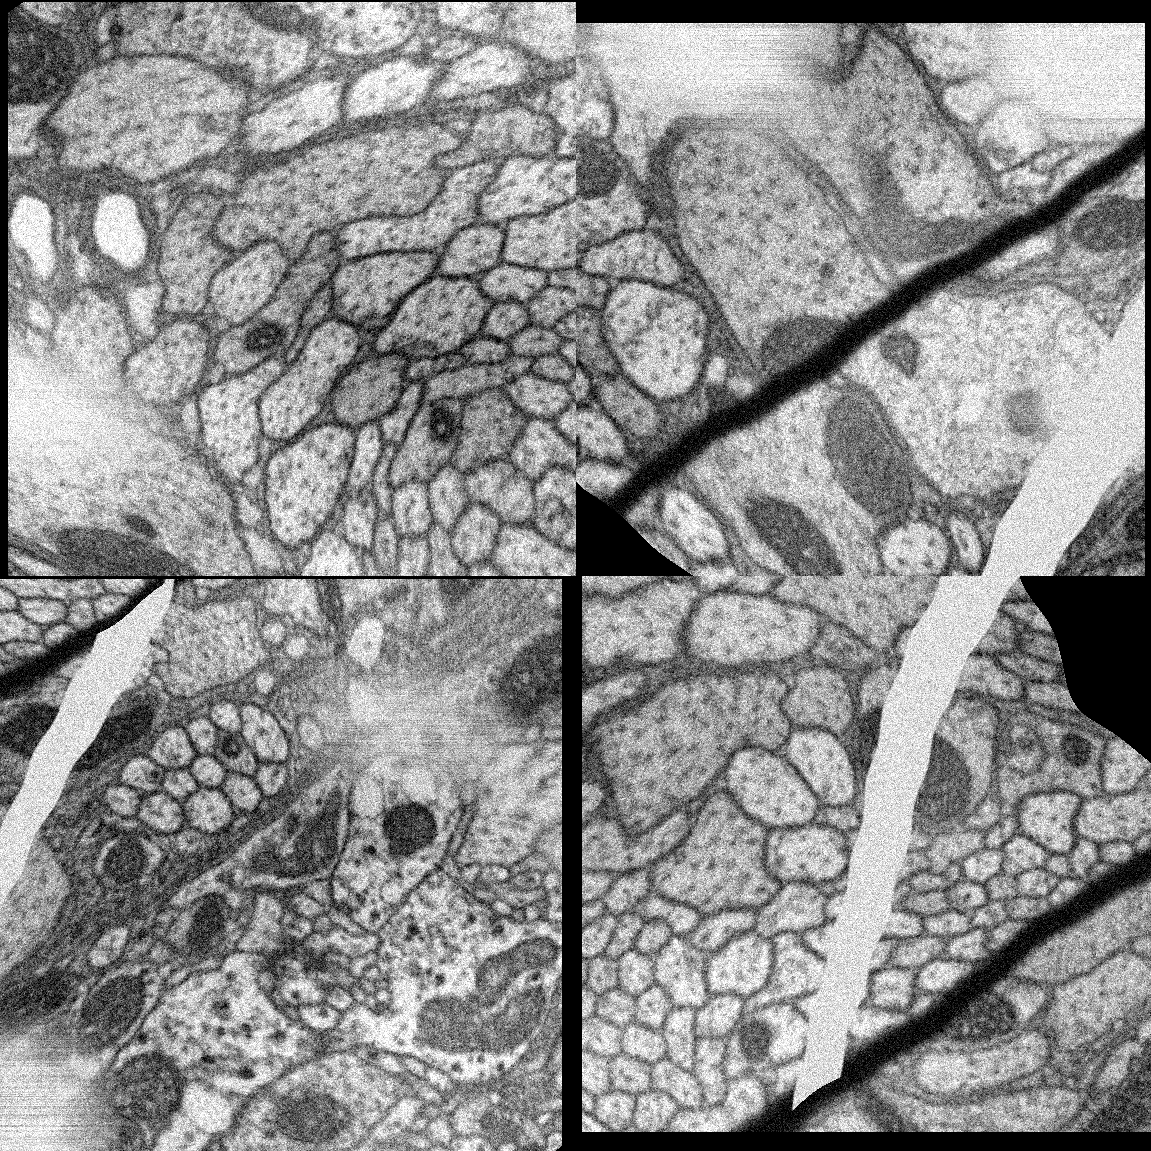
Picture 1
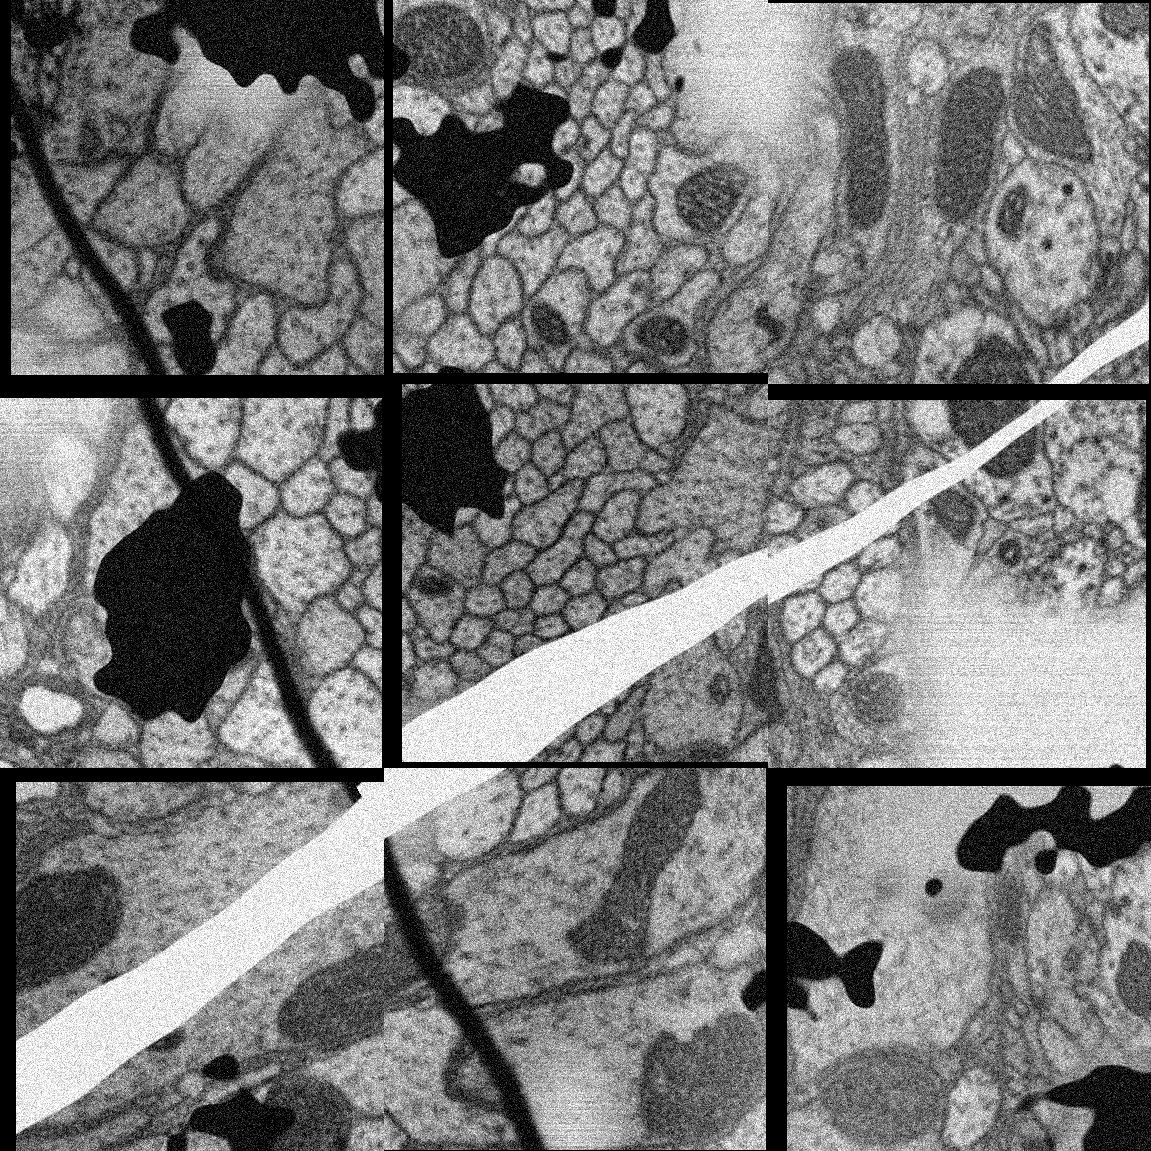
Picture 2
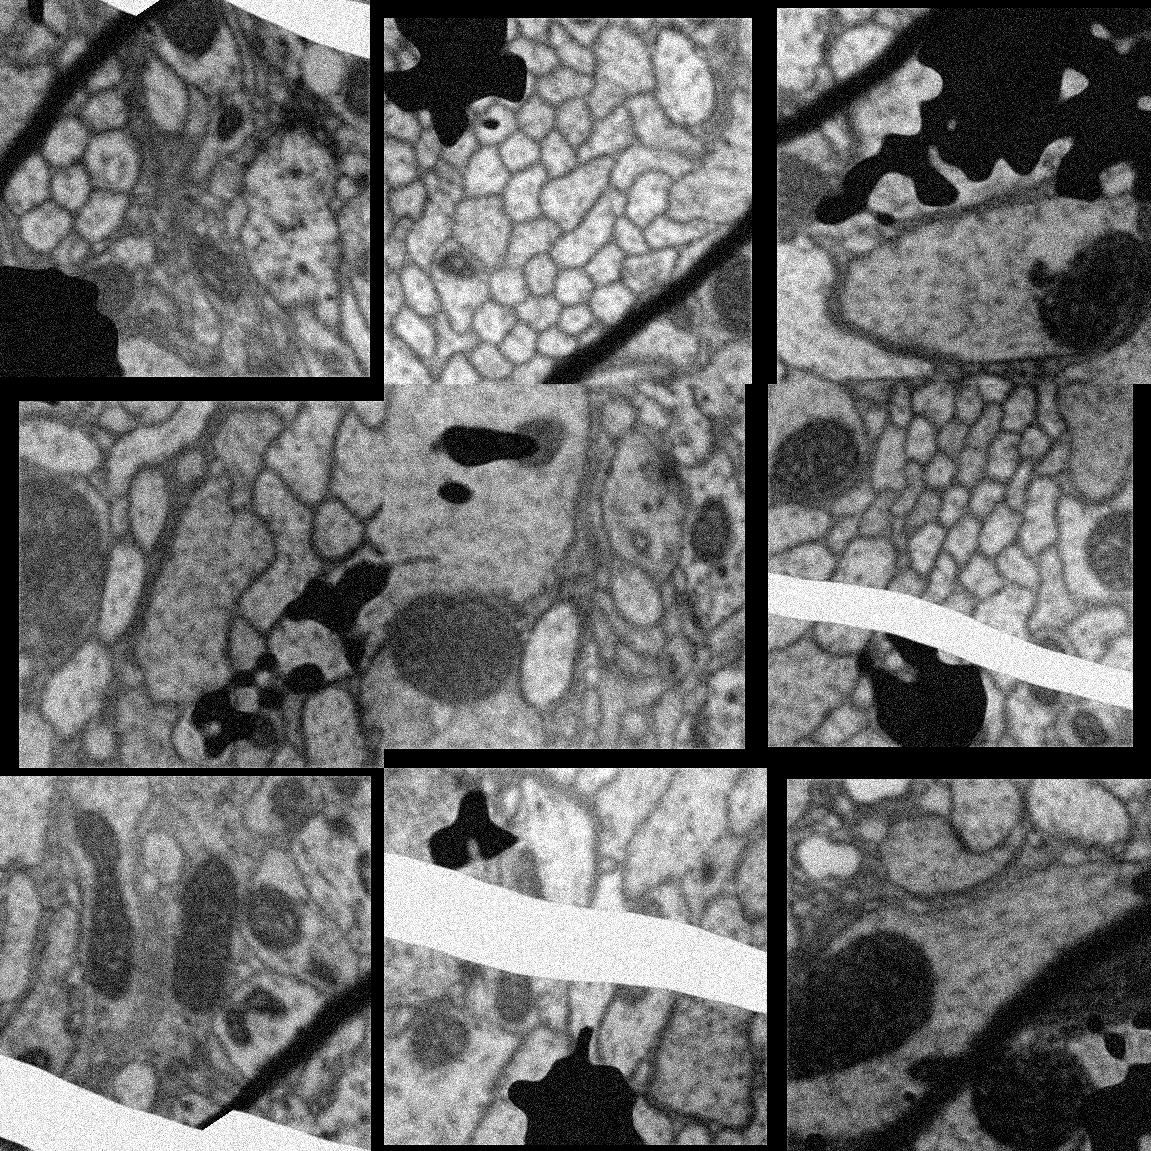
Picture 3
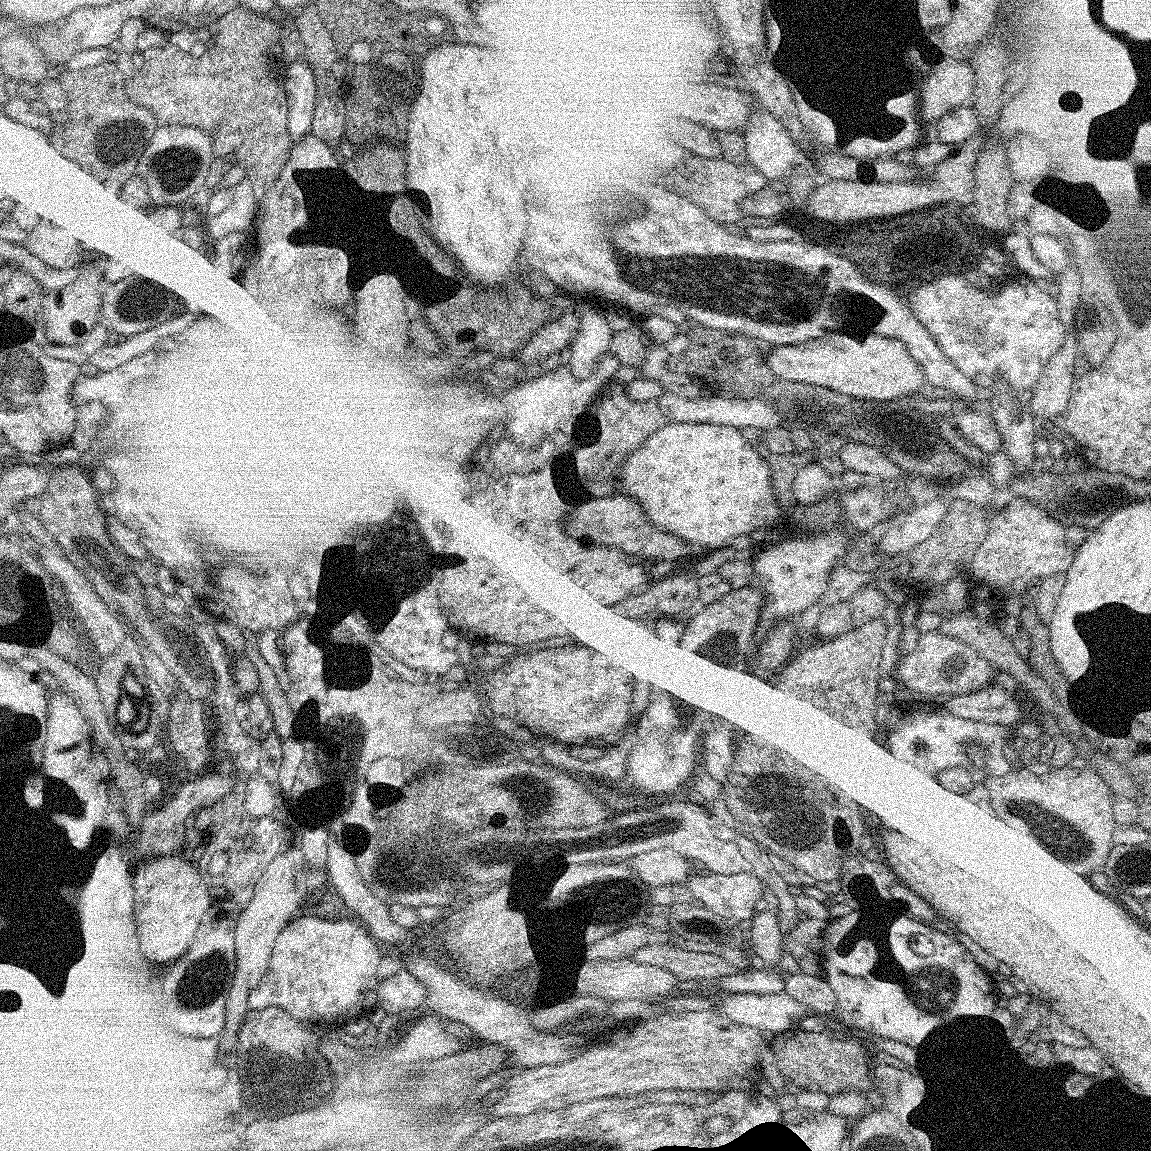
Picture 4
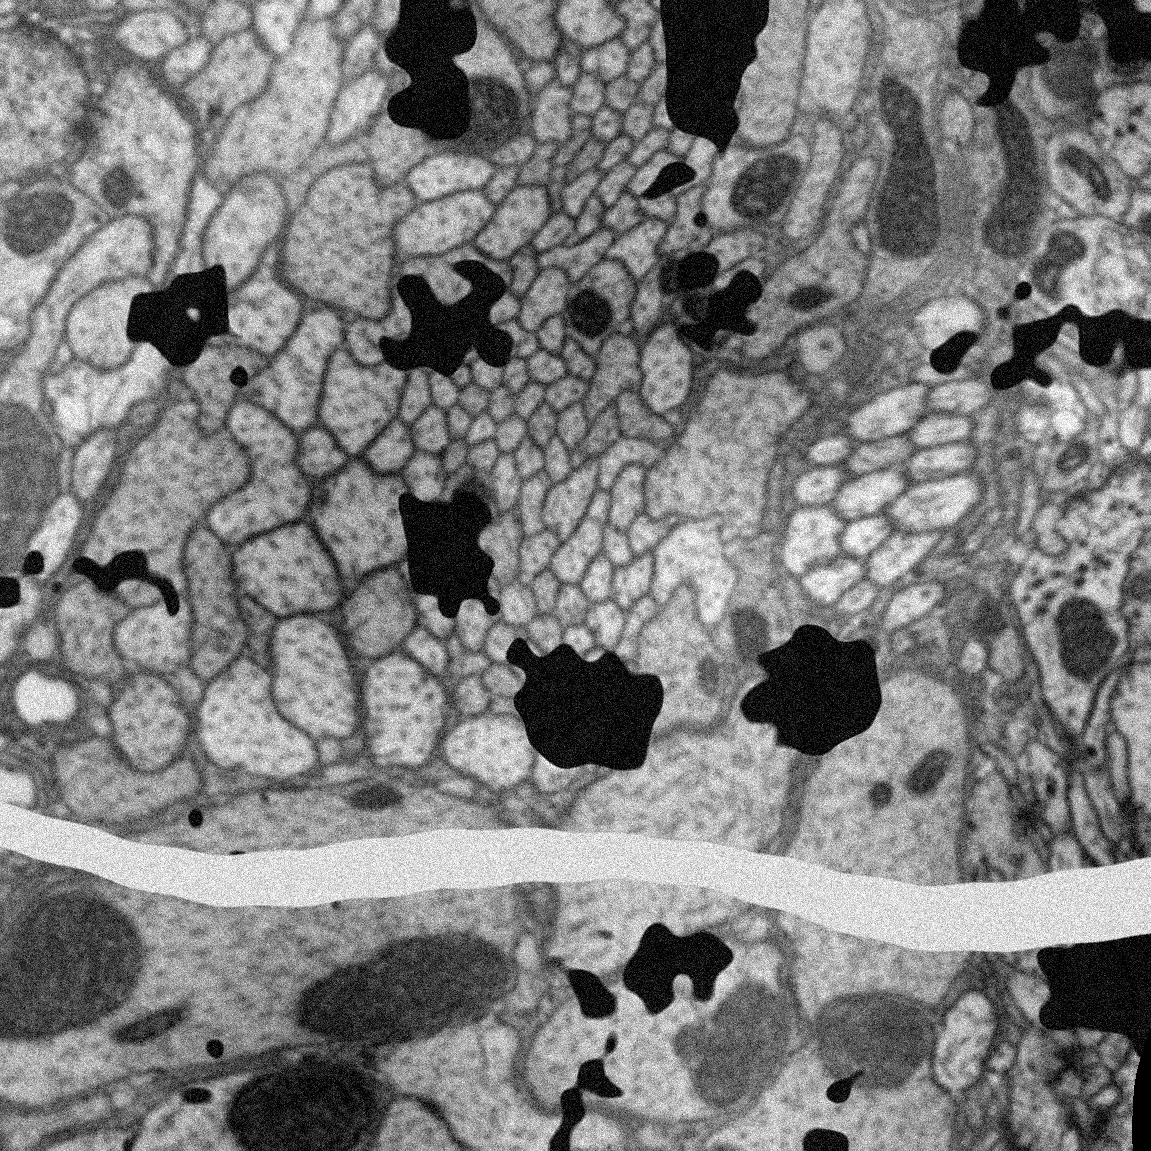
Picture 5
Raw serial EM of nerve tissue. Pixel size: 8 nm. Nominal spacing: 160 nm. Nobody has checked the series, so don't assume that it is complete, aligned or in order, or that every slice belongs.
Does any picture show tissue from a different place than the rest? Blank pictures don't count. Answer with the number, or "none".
4

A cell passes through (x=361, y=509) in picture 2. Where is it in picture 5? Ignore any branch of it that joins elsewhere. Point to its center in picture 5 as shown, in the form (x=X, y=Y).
(x=425, y=478)

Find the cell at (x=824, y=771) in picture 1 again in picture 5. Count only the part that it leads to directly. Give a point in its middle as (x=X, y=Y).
(x=440, y=175)

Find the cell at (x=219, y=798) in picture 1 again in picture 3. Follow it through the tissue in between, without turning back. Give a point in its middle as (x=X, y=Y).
(x=113, y=161)

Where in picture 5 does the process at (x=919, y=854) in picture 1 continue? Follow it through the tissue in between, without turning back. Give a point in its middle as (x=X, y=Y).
(x=536, y=171)

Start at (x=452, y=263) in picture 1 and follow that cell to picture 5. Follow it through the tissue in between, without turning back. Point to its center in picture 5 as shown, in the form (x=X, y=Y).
(x=319, y=456)

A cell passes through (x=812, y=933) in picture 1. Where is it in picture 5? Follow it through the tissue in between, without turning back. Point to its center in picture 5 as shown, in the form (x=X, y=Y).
(x=588, y=221)

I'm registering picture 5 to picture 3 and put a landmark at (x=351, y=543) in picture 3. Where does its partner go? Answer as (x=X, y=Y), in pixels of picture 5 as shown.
(x=324, y=475)

